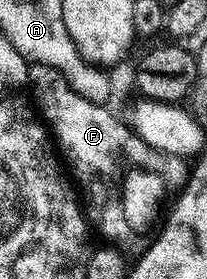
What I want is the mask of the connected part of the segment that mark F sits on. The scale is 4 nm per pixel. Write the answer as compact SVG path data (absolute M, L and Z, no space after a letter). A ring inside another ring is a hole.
M32 64L27 71L27 84L30 96L33 98L34 108L37 110L43 124L47 126L50 136L53 138L54 144L57 146L58 152L61 154L62 160L77 186L78 192L82 193L84 189L87 189L87 192L81 195L81 201L83 205L91 201L91 212L85 215L88 222L94 228L96 225L107 236L104 238L115 239L111 237L124 235L125 228L120 193L122 191L123 176L129 169L129 163L135 166L139 161L147 161L147 167L148 165L159 165L159 169L163 169L163 161L159 161L159 157L155 157L155 149L148 148L147 144L133 132L124 120L120 119L118 121L110 113L110 108L107 105L98 105L89 99L85 99L85 95L77 95L77 91L73 91L73 87L67 84L65 75L61 71L49 65ZM95 157L99 157L100 169L95 169Z

